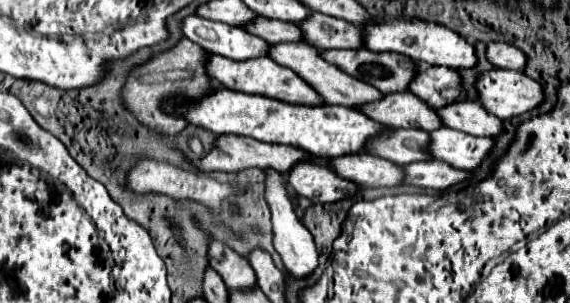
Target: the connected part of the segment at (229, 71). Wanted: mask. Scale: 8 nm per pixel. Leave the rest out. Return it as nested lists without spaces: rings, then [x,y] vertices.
[[[209,53],[205,73],[211,79],[219,81],[219,85],[223,85],[227,89],[233,89],[233,91],[267,95],[271,99],[287,99],[287,103],[321,103],[319,95],[299,75],[295,75],[291,69],[287,69],[283,65],[277,65],[273,59],[267,59],[267,57],[235,61],[235,59],[227,59],[223,55]]]

